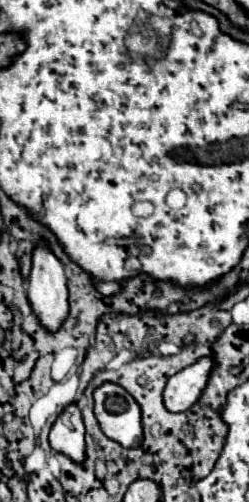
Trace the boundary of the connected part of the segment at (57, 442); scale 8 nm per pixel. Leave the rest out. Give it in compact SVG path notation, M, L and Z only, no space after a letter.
M69 405L57 417L49 433L51 447L75 463L85 461L85 427L77 405Z

